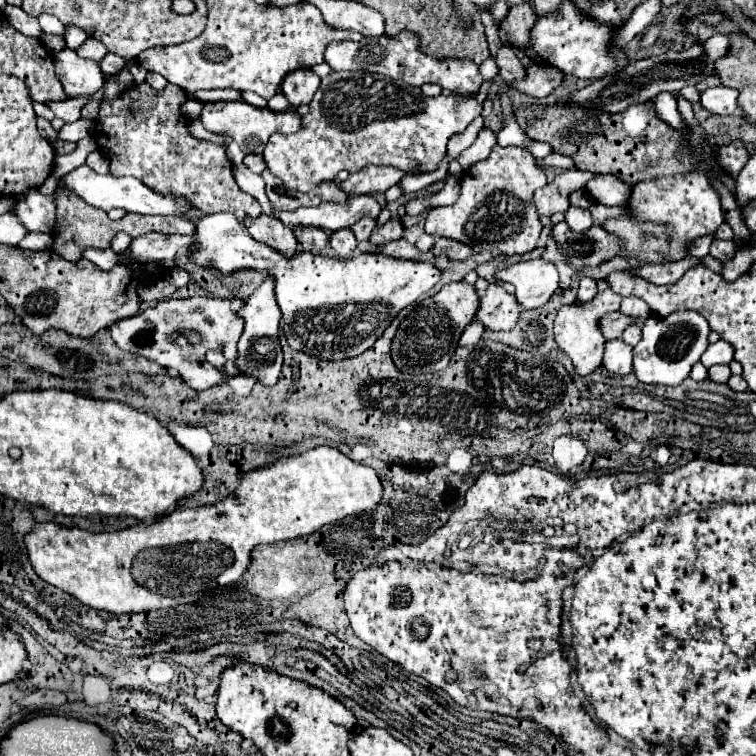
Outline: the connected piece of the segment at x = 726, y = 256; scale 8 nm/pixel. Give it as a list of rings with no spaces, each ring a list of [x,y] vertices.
[[[715,238],[710,246],[709,254],[724,263],[734,257],[736,247],[735,242],[731,240]]]

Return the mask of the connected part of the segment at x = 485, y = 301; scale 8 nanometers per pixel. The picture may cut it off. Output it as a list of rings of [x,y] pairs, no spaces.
[[[490,284],[480,298],[476,320],[492,330],[510,330],[520,318],[518,300],[508,294],[500,284]]]

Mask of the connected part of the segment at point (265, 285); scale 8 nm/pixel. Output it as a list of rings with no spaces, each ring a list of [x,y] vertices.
[[[266,276],[264,282],[254,290],[254,294],[246,300],[246,304],[240,310],[240,316],[244,318],[244,332],[238,340],[238,368],[258,378],[264,386],[274,386],[280,376],[282,368],[282,346],[280,346],[280,310],[278,302],[274,298],[274,278]]]

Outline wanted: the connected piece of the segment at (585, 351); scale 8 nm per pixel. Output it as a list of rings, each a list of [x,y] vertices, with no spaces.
[[[602,290],[590,302],[572,302],[560,308],[556,322],[554,322],[556,342],[558,342],[558,348],[564,350],[572,358],[576,372],[580,376],[590,374],[594,368],[602,364],[602,350],[604,350],[606,338],[602,338],[602,330],[598,330],[598,318],[618,310],[620,300],[622,300],[620,294],[614,294],[612,290]]]

